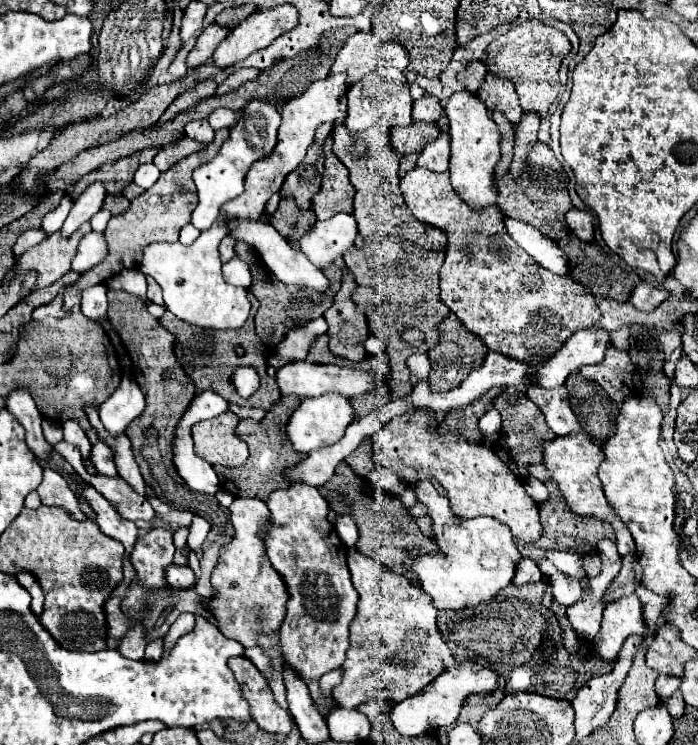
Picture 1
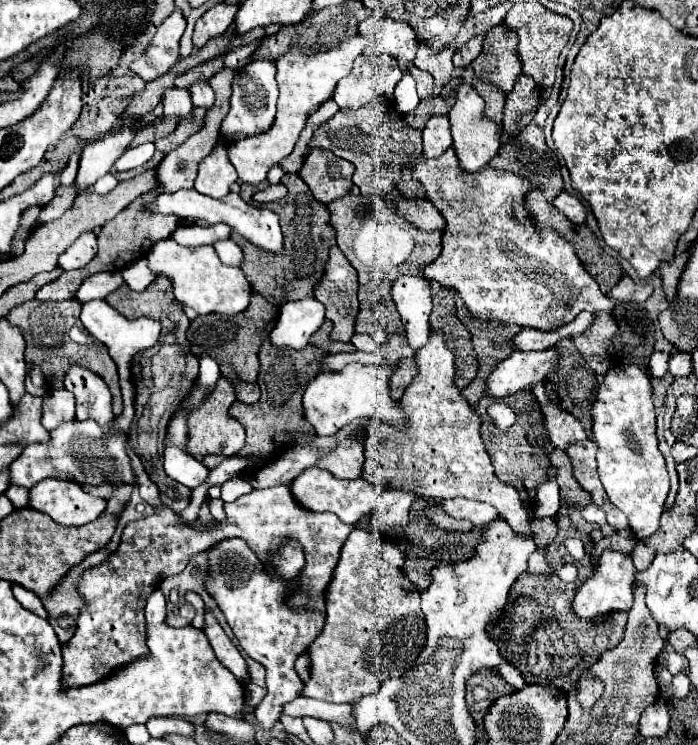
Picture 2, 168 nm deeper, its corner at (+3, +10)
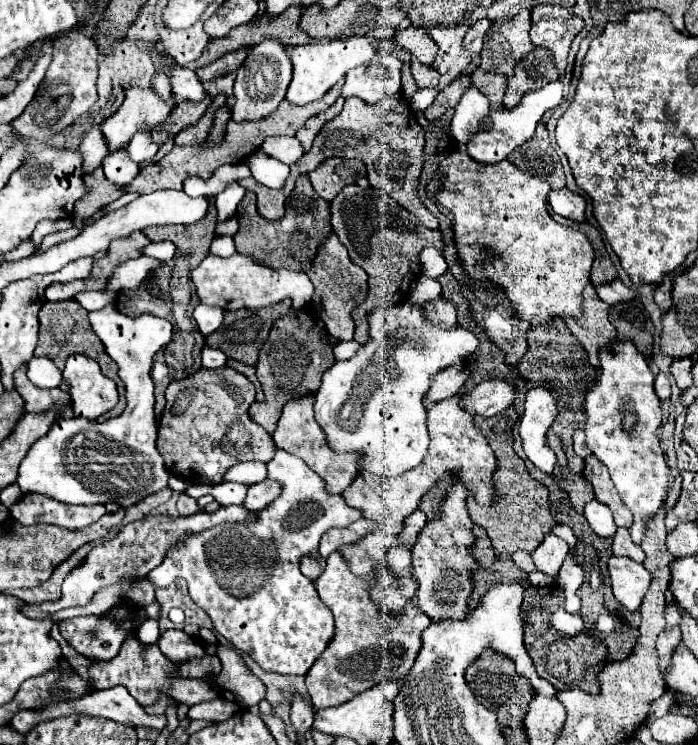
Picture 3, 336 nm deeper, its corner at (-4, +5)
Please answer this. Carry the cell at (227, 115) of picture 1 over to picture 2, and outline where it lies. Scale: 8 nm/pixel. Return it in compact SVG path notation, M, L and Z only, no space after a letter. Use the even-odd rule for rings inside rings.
M196 82L190 88L190 96L192 96L194 106L202 106L206 110L210 110L214 106L214 92L212 92L208 82Z

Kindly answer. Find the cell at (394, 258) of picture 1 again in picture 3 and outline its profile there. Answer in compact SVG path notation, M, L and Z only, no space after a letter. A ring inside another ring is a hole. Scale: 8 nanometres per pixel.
M347 185L345 189L341 189L341 193L337 193L337 197L329 205L331 205L333 231L347 247L351 261L363 267L365 273L369 275L367 299L361 305L357 305L351 313L355 321L353 339L363 345L369 337L367 313L385 305L385 301L397 303L399 299L407 299L413 279L421 275L419 265L421 249L431 245L443 249L445 243L441 239L441 231L429 231L413 213L403 209L397 201L393 201L389 195L381 193L373 185L369 185L367 189L359 185Z

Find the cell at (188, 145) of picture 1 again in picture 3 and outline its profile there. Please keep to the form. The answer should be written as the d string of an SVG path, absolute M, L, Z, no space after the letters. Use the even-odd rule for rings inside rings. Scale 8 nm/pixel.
M219 93L219 95L213 99L213 103L209 105L209 109L205 111L205 115L203 115L193 127L185 127L183 131L179 131L179 133L175 135L175 145L195 145L195 143L205 141L207 135L209 135L209 129L213 127L213 117L215 117L217 109L219 109L223 103L227 103L227 95Z

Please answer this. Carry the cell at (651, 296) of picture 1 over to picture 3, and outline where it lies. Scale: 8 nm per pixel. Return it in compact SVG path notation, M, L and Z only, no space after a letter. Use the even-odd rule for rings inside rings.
M613 279L611 283L605 283L605 285L597 287L597 295L607 305L617 305L617 303L623 303L623 301L637 299L637 291L631 291L619 279Z

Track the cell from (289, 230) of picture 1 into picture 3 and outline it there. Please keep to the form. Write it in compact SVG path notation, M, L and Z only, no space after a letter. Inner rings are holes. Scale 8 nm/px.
M305 173L297 179L293 193L287 197L285 215L281 219L267 221L261 217L253 191L247 191L247 195L241 199L237 207L237 219L239 231L233 239L239 253L251 255L267 267L285 267L291 271L303 271L305 267L311 267L319 243L331 233L329 203L311 189L311 181Z

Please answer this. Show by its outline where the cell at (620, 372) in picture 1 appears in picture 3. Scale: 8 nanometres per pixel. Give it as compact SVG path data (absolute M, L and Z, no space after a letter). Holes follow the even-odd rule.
M585 285L581 319L573 321L571 317L565 317L565 325L585 347L589 363L599 367L599 347L607 345L615 337L615 327L609 321L609 305L597 297L593 285Z

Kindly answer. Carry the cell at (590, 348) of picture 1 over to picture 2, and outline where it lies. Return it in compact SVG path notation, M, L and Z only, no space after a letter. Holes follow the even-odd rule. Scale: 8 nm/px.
M556 348L542 352L514 352L490 374L486 382L486 394L510 396L518 390L532 388L546 380L546 374L558 366L560 352Z

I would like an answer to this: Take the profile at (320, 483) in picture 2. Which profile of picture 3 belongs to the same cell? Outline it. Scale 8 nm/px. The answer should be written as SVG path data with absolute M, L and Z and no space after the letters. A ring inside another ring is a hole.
M277 449L273 461L267 463L267 477L281 483L277 501L271 501L265 509L251 515L251 523L217 525L205 533L185 533L167 553L165 561L149 573L149 579L155 587L167 587L179 577L185 579L191 599L211 617L215 631L233 647L251 655L265 671L305 675L333 639L335 623L331 609L319 599L315 583L299 571L299 559L319 547L319 539L327 529L347 527L361 519L361 513L349 507L341 495L329 495L321 477L313 473L301 457L293 457L283 449Z

